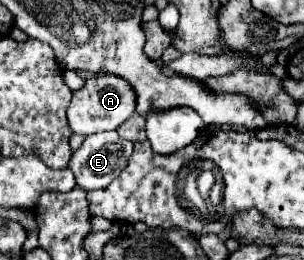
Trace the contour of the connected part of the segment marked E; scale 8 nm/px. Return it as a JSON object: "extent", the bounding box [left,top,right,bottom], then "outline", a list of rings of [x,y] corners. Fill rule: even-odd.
{"extent":[70,131,132,191],"outline":[[[116,131],[94,133],[72,155],[70,169],[84,191],[104,189],[128,165],[130,155],[132,143],[118,137]]]}

